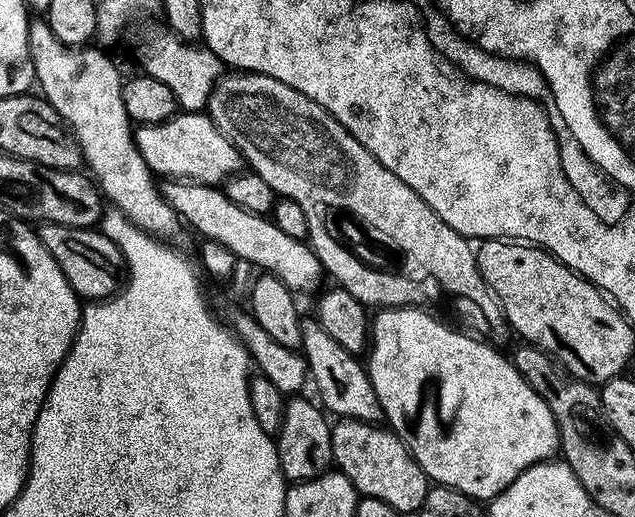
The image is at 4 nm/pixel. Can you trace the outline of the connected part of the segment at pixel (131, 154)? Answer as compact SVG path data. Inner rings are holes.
M44 18L33 19L28 26L28 52L32 56L38 88L40 84L39 95L54 106L56 113L72 129L87 171L94 177L107 203L109 200L115 211L151 236L176 236L182 229L181 218L166 202L161 185L156 185L157 177L139 153L133 136L134 124L123 105L120 72L106 53L92 47L66 45L54 36Z

